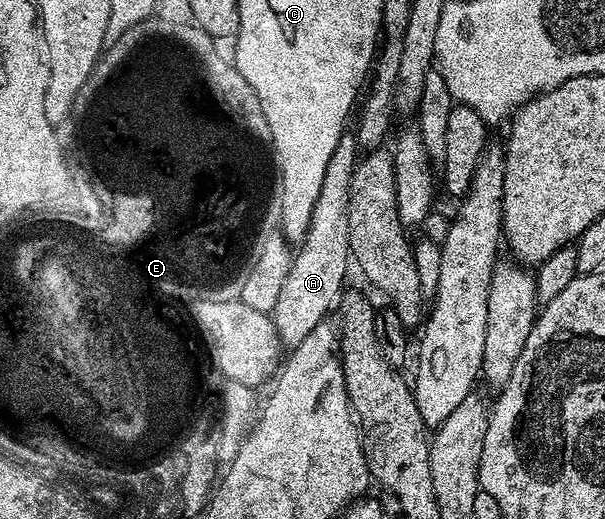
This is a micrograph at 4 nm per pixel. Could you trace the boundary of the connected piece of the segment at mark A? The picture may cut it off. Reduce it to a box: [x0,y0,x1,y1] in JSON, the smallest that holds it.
[271,134,361,348]

